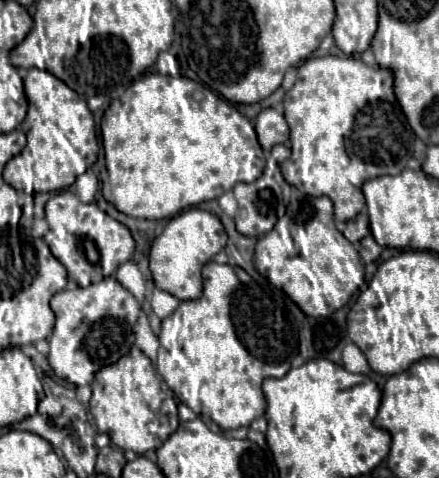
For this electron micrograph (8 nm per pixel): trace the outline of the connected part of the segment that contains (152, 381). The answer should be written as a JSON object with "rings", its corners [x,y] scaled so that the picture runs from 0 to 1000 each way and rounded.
{"rings":[[[301,724],[292,741],[282,741],[269,757],[237,766],[219,778],[210,799],[210,833],[205,833],[205,866],[214,870],[219,895],[232,908],[246,908],[255,929],[278,941],[301,941],[310,950],[328,950],[333,941],[364,937],[387,908],[405,895],[401,883],[378,879],[369,870],[369,812],[364,787],[346,757]]]}

